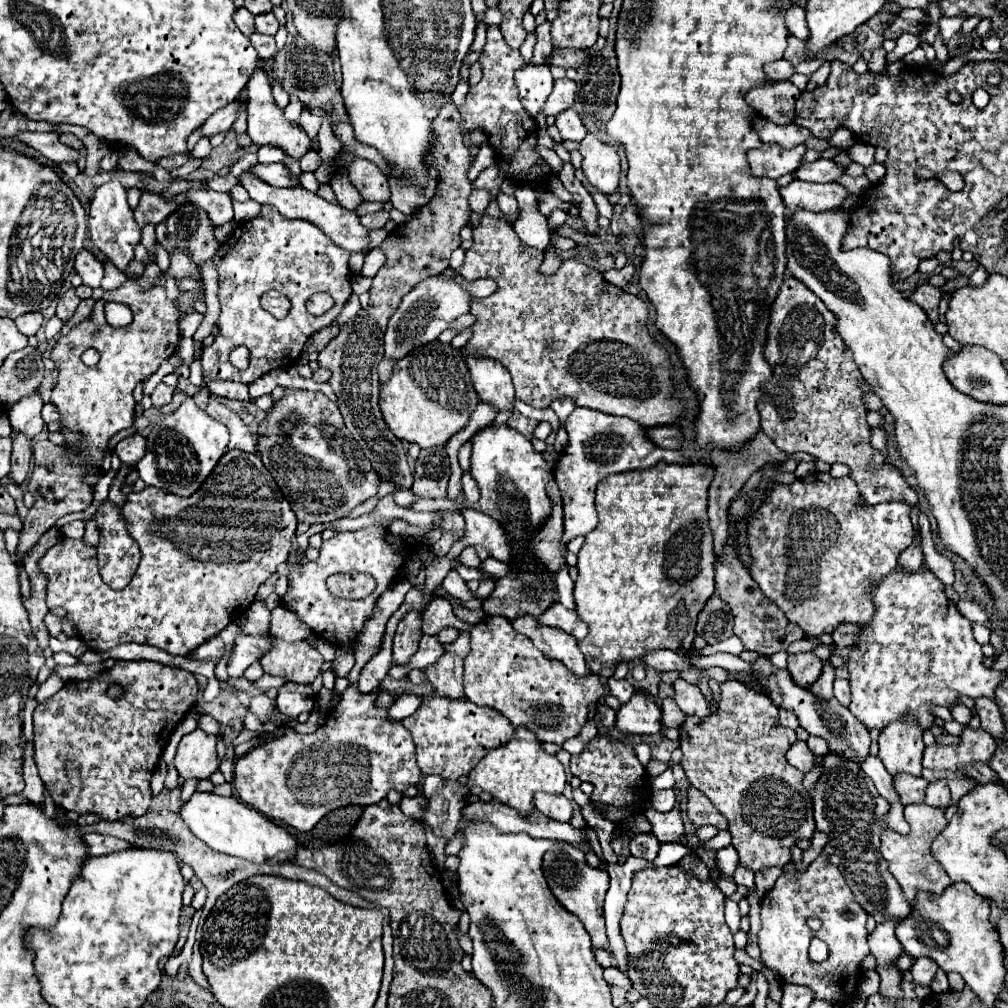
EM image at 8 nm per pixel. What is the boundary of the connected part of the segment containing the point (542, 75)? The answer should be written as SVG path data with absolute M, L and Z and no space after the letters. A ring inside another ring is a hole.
M526 64L516 72L514 80L516 80L518 92L520 92L522 106L526 108L526 112L530 116L536 116L554 86L554 78L550 74L550 68Z

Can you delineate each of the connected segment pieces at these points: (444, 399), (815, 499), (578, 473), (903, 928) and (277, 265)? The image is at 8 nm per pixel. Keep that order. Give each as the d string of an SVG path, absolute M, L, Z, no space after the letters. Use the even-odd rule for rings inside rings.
M434 340L410 352L394 364L390 380L380 384L380 410L396 438L416 442L420 448L446 444L448 438L460 432L472 408L480 402L468 374L468 366L460 350Z
M814 472L792 484L780 484L760 508L760 516L748 528L748 548L752 556L752 578L764 596L776 602L788 620L796 622L808 636L832 634L842 622L866 624L876 608L870 600L872 582L886 578L898 564L898 556L914 538L910 522L910 504L894 502L890 506L860 506L858 486L850 476L832 478Z
M574 408L572 416L568 416L566 432L568 432L568 446L554 470L554 478L562 490L562 504L564 504L564 534L560 540L564 546L572 538L588 534L590 530L596 528L598 514L594 506L594 494L596 494L596 484L604 476L628 470L646 470L658 464L660 460L680 462L680 464L696 462L694 458L684 456L680 450L656 448L656 444L652 444L648 436L644 436L644 426L628 418L616 418L594 412L590 408Z
M950 884L940 896L918 892L910 914L896 926L896 936L906 954L914 958L928 956L936 960L944 972L958 972L984 1004L994 1006L1004 986L1006 970L1002 964L1002 944L998 942L998 932L990 924L988 914L988 900L972 892L970 884Z
M264 204L256 218L240 222L232 238L212 256L218 272L220 316L214 344L204 348L200 360L204 382L234 380L250 384L272 370L292 366L302 354L304 340L326 324L332 324L350 298L348 258L350 252L336 246L312 222L288 220L272 206ZM268 290L278 290L290 298L292 310L286 318L276 320L270 312L260 308L260 296ZM316 292L328 292L334 298L334 306L322 316L312 316L306 310L306 300ZM236 346L246 346L250 352L246 370L238 370L230 364L230 352Z

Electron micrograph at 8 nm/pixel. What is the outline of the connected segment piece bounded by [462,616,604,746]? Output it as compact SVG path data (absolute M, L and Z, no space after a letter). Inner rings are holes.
M484 616L478 624L470 630L472 648L468 656L464 658L464 696L472 700L478 706L490 706L496 708L502 716L506 716L514 726L528 726L538 740L542 742L554 742L564 744L568 738L574 738L580 734L582 726L588 720L588 704L596 702L604 694L604 686L600 678L590 672L588 676L574 676L562 662L546 658L524 634L516 632L510 624L510 620L504 620L500 616Z

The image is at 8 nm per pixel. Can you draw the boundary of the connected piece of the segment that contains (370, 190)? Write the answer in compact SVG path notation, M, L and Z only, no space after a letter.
M356 158L348 168L350 180L366 202L388 202L390 186L380 168L368 160Z

